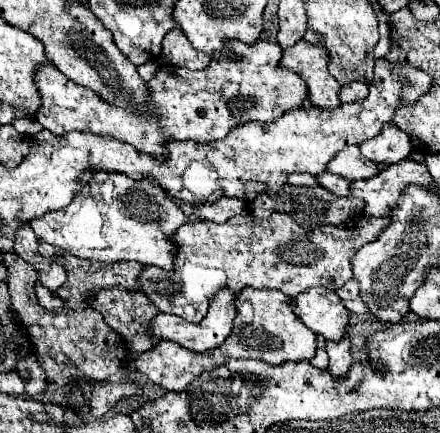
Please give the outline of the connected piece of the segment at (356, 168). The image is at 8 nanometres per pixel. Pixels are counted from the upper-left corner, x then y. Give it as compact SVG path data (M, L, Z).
M350 146L344 148L342 152L338 152L338 156L334 156L328 164L328 172L332 174L340 174L346 180L354 182L354 180L368 180L370 176L376 176L378 172L384 172L388 166L376 166L370 164L370 160L366 160L366 156L362 156L358 146Z

